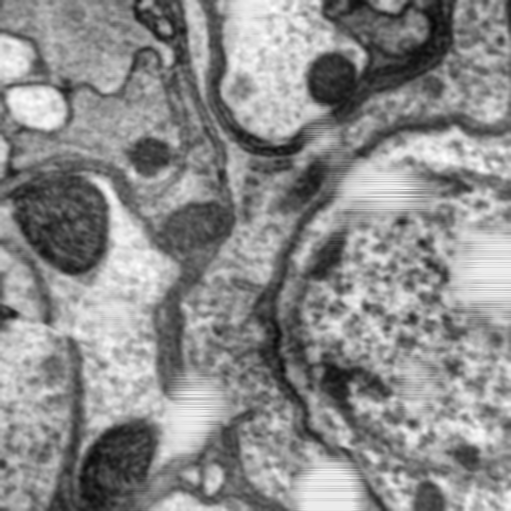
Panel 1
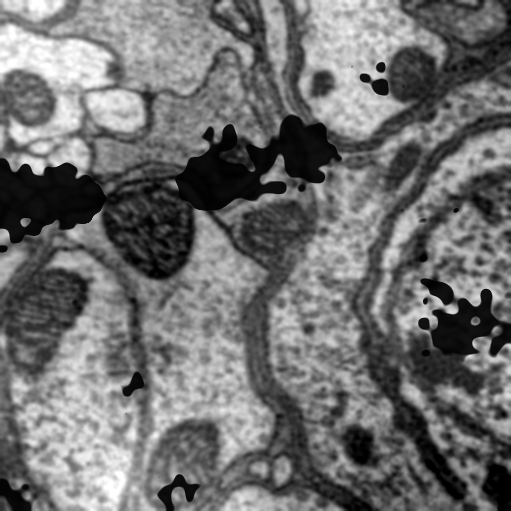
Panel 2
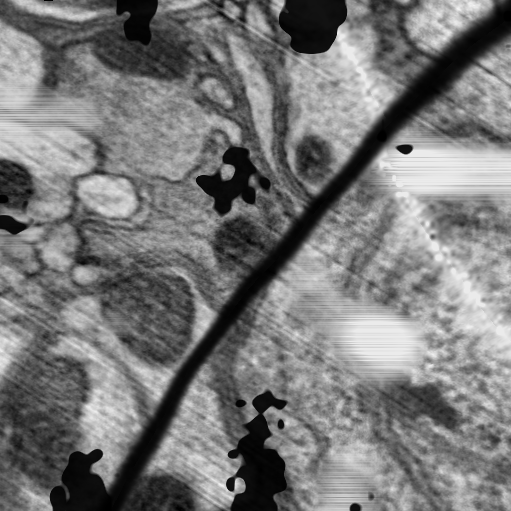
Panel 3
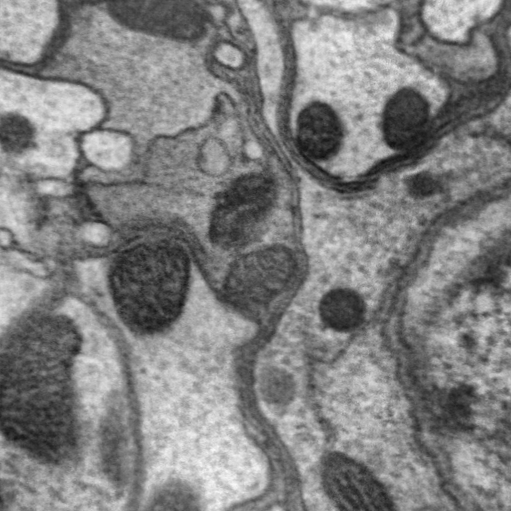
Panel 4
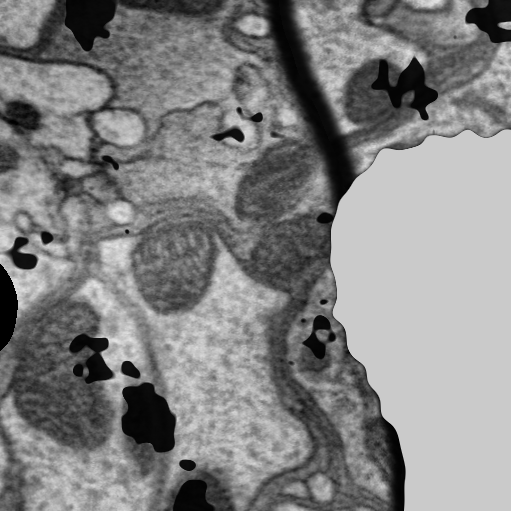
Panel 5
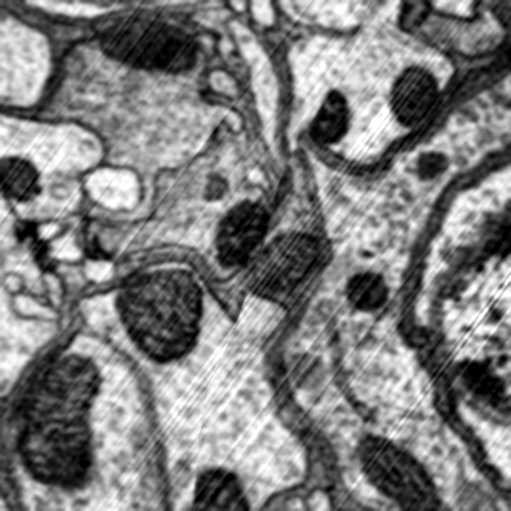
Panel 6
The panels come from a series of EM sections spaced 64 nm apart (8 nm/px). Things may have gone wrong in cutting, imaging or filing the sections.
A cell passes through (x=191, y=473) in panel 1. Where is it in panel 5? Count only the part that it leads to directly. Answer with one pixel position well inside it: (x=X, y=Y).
(x=295, y=488)

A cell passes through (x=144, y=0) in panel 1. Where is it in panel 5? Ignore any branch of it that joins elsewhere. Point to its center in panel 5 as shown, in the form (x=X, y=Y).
(x=262, y=27)

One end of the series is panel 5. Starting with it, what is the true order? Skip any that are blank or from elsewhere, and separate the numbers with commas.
5, 4, 6, 3, 2, 1

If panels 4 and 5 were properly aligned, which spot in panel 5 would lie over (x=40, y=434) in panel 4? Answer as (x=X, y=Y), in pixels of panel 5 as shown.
(x=63, y=415)

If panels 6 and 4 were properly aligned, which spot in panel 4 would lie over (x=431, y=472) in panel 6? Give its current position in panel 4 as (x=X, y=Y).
(x=390, y=494)

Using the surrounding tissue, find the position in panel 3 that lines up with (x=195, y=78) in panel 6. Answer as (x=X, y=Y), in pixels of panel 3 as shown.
(x=190, y=86)

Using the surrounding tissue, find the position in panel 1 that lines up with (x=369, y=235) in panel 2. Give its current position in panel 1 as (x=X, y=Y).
(x=285, y=239)

